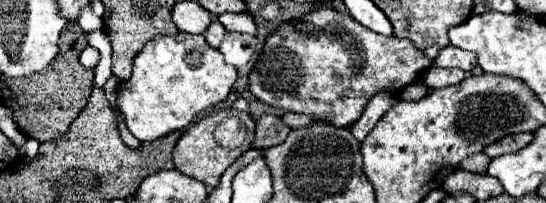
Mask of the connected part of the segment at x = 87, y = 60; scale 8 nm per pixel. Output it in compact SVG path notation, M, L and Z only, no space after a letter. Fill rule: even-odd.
M87 47L83 53L81 53L81 65L87 67L87 69L95 69L97 61L99 61L99 51L93 49L93 47Z

